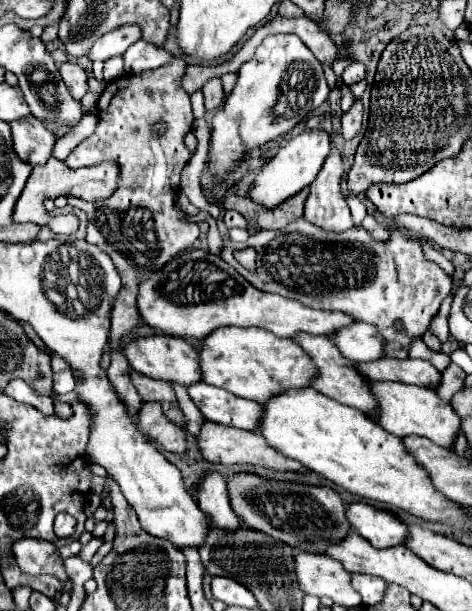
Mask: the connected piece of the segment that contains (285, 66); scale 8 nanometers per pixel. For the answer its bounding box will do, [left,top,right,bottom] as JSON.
[208,34,328,184]

